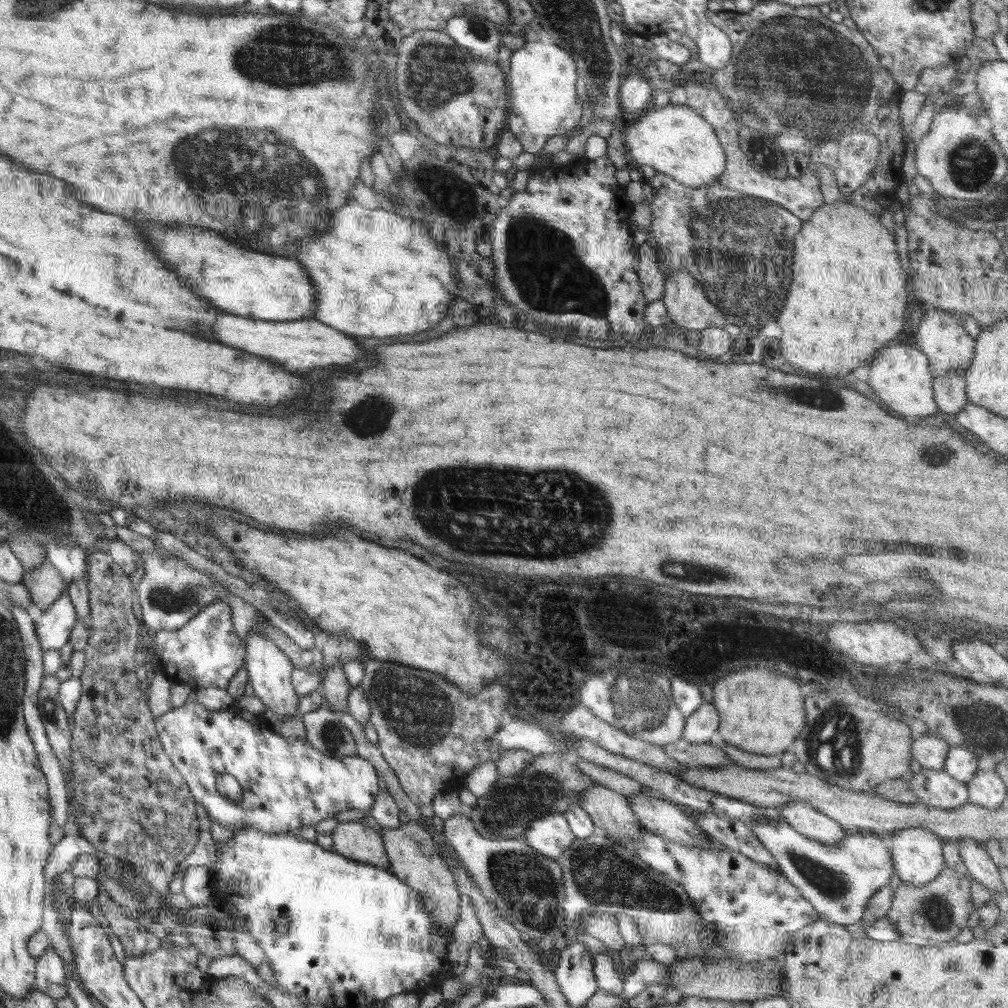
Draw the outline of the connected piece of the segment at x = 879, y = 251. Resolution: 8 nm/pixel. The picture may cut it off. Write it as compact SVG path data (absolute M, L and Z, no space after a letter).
M841 197L834 204L822 205L814 211L814 214L807 220L803 221L803 226L795 236L795 251L793 256L794 266L794 282L790 286L788 292L788 300L786 306L782 308L780 316L778 316L778 324L782 328L782 338L780 338L780 346L782 346L782 354L788 362L792 362L794 366L804 368L806 372L814 372L814 374L824 374L824 376L838 376L838 374L846 374L858 366L870 366L875 359L877 352L889 344L899 341L902 337L906 321L904 318L908 315L908 295L907 283L908 275L902 269L900 256L898 255L894 234L890 233L880 222L878 217L875 217L865 208L854 206L852 203L846 203L846 200Z

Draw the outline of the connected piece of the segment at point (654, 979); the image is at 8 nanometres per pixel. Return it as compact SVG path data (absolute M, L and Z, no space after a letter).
M635 960L630 975L623 980L625 996L631 1001L634 996L652 984L666 983L668 970L664 964L654 960Z

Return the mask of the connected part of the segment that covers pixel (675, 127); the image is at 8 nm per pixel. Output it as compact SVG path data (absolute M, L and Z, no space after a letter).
M669 102L664 107L650 106L635 123L626 126L622 138L624 144L628 146L628 156L632 160L636 160L640 165L652 166L657 173L672 177L676 182L691 189L715 183L725 169L726 155L712 125L686 104L678 105Z

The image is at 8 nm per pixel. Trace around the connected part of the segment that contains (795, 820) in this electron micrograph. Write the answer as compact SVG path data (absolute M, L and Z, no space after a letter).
M788 801L779 808L779 816L794 830L827 845L839 843L847 834L839 822L804 801Z

